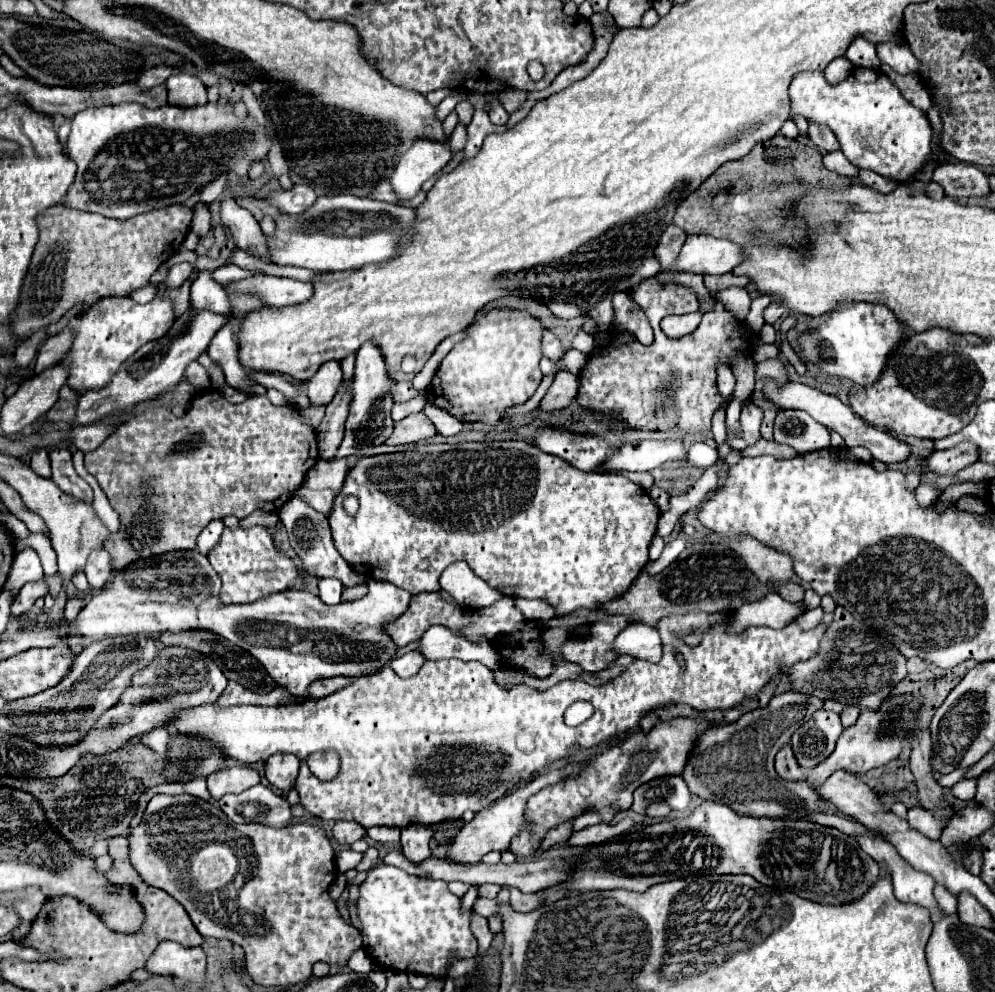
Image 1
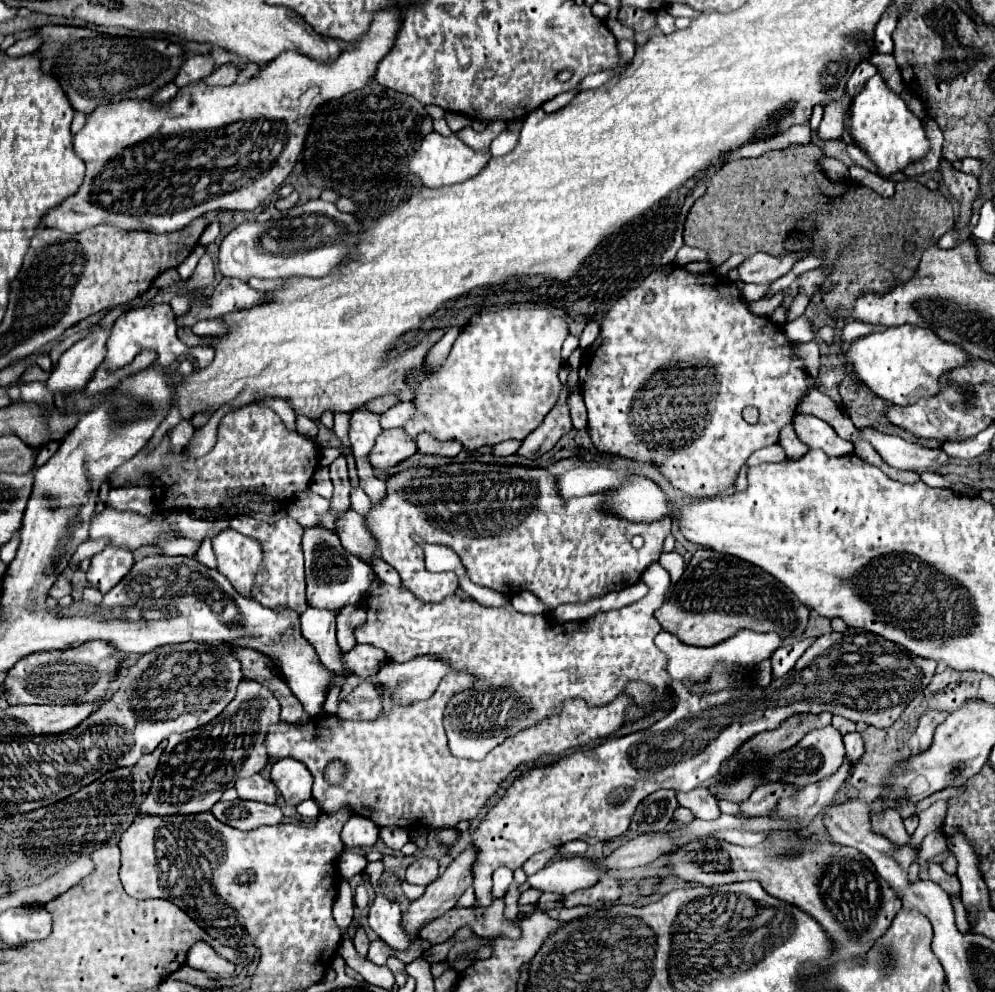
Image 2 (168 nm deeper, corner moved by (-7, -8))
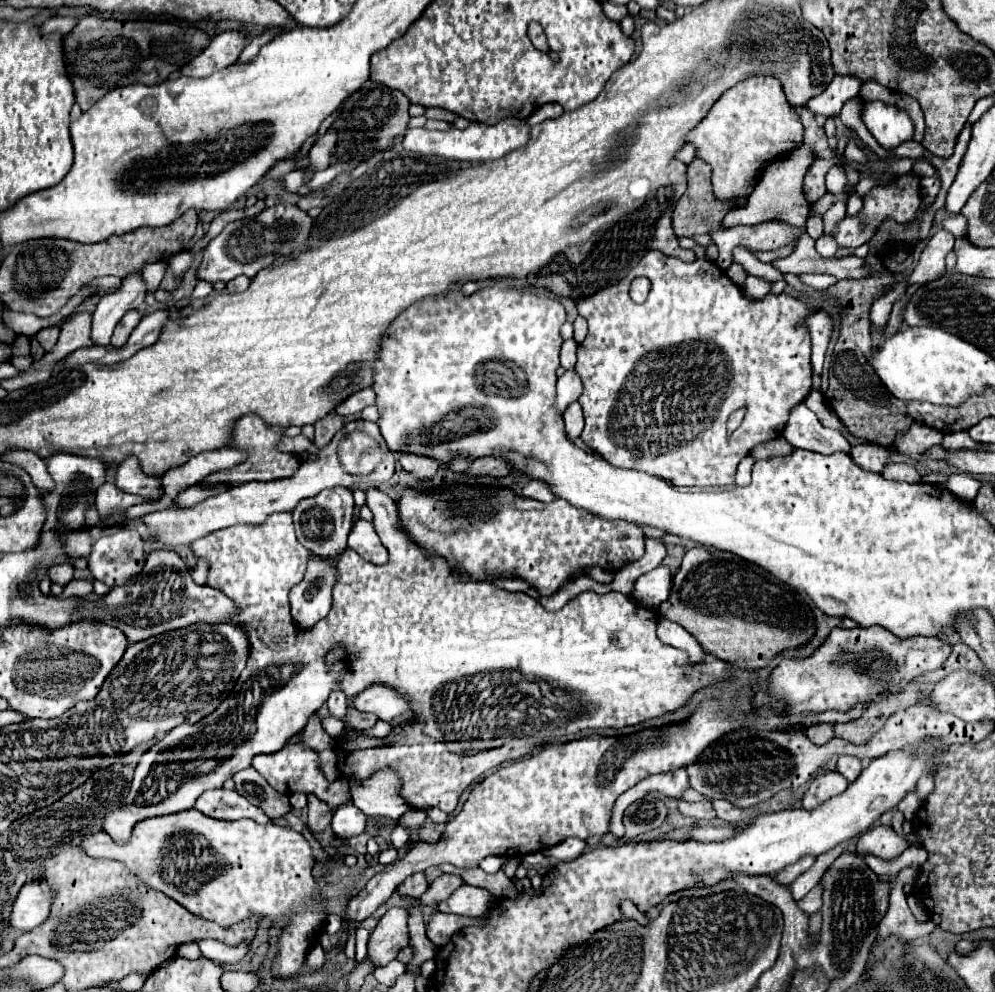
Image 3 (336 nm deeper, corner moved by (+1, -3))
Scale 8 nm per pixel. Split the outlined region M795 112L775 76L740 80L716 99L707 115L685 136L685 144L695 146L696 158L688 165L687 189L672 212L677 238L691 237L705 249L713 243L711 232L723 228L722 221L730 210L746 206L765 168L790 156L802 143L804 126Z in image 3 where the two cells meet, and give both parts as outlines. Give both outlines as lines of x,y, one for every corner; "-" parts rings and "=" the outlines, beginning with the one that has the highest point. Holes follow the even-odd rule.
775,76
740,80
716,99
707,115
685,136
685,144
693,144
696,158
710,166
712,191
719,202
734,204
736,199
747,200
765,168
798,149
804,126
795,112
=
693,158
687,169
688,186
684,195
679,199
672,212
673,232
677,238
691,237
702,248
707,248
713,243
711,232
723,228
722,221
725,215
734,208
744,207
747,200
736,199
734,204
719,202
713,195
711,186
711,168
699,158

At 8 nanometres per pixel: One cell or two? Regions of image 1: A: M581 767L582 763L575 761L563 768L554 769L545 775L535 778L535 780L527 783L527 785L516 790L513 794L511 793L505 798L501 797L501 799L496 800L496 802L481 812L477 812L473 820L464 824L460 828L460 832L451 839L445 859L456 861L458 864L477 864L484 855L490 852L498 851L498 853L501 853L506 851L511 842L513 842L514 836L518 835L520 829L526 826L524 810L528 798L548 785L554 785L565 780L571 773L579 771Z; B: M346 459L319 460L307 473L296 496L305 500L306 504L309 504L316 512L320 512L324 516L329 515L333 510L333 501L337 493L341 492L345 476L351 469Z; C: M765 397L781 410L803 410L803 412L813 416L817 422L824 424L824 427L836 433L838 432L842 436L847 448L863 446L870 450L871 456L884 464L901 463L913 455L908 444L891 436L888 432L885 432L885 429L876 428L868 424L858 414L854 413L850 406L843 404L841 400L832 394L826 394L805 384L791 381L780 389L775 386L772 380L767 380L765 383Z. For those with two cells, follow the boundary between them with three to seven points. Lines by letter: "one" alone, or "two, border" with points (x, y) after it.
A: one
B: two, border (303, 485), (312, 489), (329, 487), (337, 492)
C: one

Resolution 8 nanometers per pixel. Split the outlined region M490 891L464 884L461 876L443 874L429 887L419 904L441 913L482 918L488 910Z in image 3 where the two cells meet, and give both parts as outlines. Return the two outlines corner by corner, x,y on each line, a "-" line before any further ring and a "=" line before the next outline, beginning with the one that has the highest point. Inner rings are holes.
443,874
435,879
430,887
428,886
428,891
423,894
418,903
432,908
432,911
435,912
436,908
433,905
448,899
463,884
464,881
461,876
=
463,884
448,899
441,900
433,907
441,913
482,918
488,910
491,895
486,889

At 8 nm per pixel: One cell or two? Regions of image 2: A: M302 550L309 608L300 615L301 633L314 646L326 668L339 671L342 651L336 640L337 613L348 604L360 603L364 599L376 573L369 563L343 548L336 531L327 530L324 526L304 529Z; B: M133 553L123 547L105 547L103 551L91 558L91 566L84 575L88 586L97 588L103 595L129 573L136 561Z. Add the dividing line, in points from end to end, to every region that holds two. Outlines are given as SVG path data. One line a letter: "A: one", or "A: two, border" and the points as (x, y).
A: two, border (309, 607), (327, 607), (338, 610)
B: one

